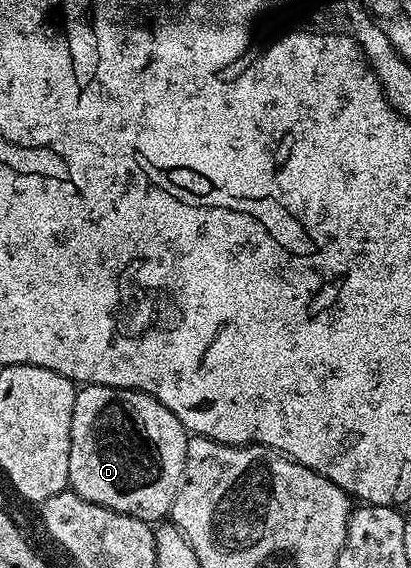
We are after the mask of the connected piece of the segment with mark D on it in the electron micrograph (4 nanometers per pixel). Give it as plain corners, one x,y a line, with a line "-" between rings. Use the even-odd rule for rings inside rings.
94,383
82,386
75,397
71,413
71,457
69,487
79,497
112,511
130,515
153,525
170,514
183,477
187,445
191,435
155,397
135,389
119,389

